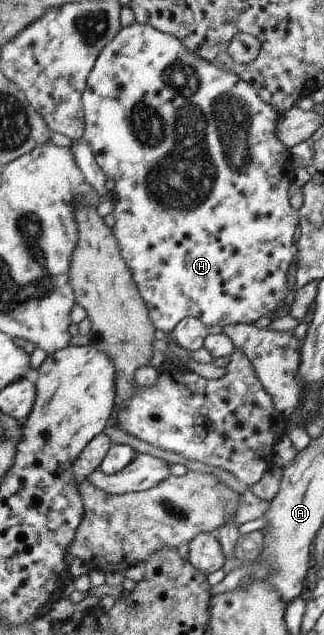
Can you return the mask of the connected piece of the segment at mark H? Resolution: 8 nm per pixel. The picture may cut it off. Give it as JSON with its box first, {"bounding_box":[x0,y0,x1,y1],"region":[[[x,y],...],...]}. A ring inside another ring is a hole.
{"bounding_box":[81,22,297,333],"region":[[[134,22],[134,24],[120,28],[116,35],[112,38],[112,41],[109,41],[97,55],[95,62],[93,63],[92,69],[88,74],[87,80],[85,81],[85,86],[83,92],[81,93],[81,108],[83,111],[83,132],[82,138],[84,142],[88,143],[89,147],[92,148],[93,158],[96,162],[96,165],[103,171],[106,179],[114,181],[113,189],[113,210],[111,214],[114,218],[114,225],[111,227],[111,232],[117,241],[117,246],[119,249],[120,257],[124,260],[126,267],[129,269],[130,275],[132,276],[132,281],[136,284],[137,290],[139,291],[142,301],[146,304],[146,309],[148,312],[148,317],[153,323],[155,329],[160,329],[164,333],[168,333],[171,329],[180,321],[182,318],[196,318],[202,322],[202,325],[220,325],[224,327],[227,325],[234,324],[254,324],[256,319],[260,317],[269,317],[281,308],[281,304],[284,299],[288,299],[288,280],[287,272],[289,271],[289,266],[293,261],[294,249],[292,249],[292,237],[295,234],[297,228],[297,210],[295,210],[290,204],[287,194],[288,186],[292,182],[292,166],[291,166],[291,157],[288,150],[276,139],[275,136],[275,125],[279,120],[279,114],[275,111],[272,111],[271,106],[266,105],[256,93],[256,90],[245,81],[242,81],[235,73],[228,73],[228,71],[220,71],[216,69],[214,65],[210,65],[208,61],[202,61],[194,57],[193,53],[186,51],[186,48],[171,35],[165,34],[164,32],[158,31],[153,27],[150,27],[148,24],[139,24]]]}

